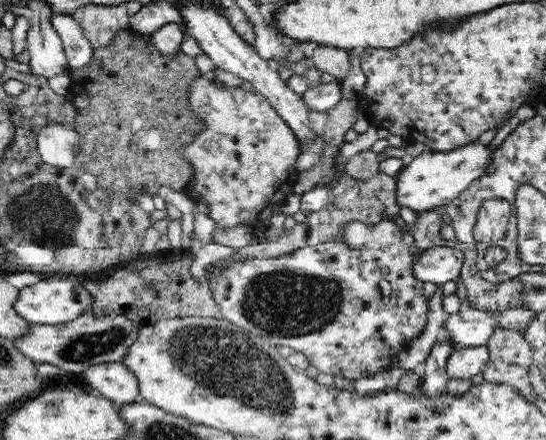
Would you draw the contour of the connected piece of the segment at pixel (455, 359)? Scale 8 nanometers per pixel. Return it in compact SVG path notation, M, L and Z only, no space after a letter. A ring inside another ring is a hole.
M490 345L457 347L447 361L447 372L451 378L471 379L483 374L491 359Z

